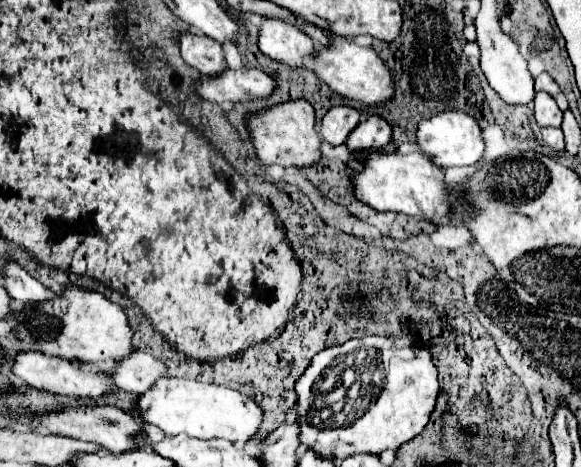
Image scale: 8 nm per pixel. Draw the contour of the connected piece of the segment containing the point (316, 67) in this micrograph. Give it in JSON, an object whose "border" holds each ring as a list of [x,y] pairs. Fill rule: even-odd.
{"border":[[[334,32],[328,34],[328,46],[316,46],[318,50],[312,54],[312,70],[314,74],[330,86],[330,90],[338,92],[344,98],[360,100],[366,104],[378,104],[382,100],[392,98],[392,78],[384,64],[376,56],[372,48],[358,46],[352,36],[338,36]]]}

